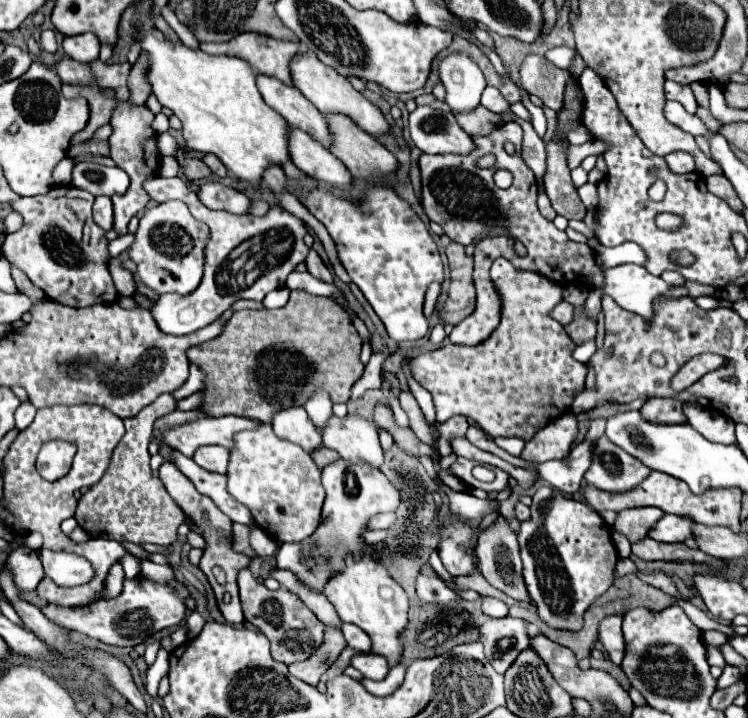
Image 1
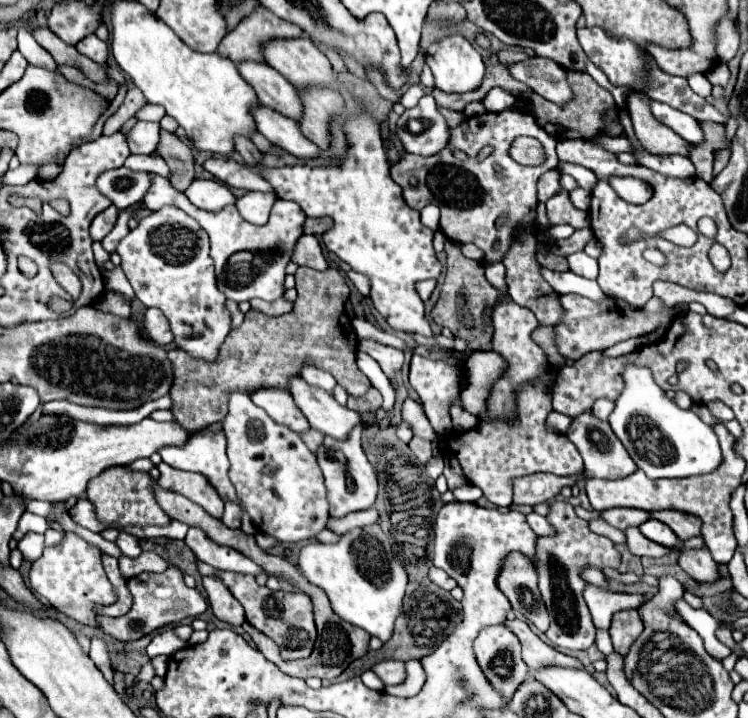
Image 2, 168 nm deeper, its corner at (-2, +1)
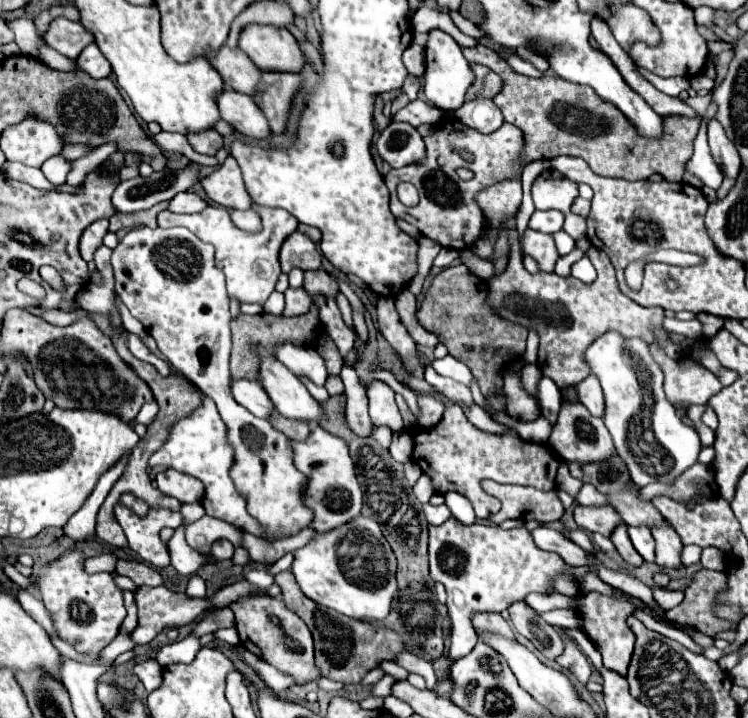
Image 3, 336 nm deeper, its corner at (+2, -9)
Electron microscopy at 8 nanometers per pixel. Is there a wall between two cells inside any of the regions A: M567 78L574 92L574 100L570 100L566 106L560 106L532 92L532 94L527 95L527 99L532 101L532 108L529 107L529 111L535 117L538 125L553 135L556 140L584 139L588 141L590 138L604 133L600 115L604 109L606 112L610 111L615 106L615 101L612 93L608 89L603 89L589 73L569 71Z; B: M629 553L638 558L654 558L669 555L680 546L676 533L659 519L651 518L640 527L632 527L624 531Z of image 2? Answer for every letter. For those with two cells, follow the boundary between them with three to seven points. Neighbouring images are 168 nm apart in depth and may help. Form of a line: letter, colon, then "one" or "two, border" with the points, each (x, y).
A: one
B: two, border (639, 528), (649, 540), (654, 540), (673, 549)

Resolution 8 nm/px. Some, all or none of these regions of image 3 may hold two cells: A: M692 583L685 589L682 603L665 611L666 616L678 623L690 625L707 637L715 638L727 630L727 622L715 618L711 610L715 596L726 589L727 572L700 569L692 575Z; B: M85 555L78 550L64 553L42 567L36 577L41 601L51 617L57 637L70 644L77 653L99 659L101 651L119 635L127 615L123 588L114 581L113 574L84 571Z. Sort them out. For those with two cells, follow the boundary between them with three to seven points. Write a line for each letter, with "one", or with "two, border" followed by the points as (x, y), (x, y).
A: one
B: one

